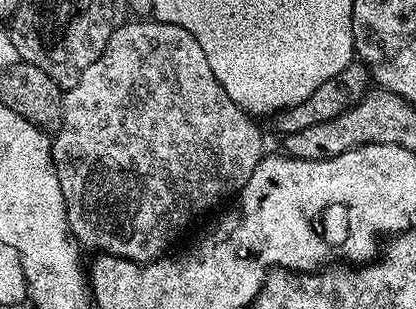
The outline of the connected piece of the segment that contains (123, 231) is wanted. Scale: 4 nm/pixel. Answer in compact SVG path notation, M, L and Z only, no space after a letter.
M134 18L121 24L108 38L108 46L80 74L80 82L65 93L62 101L62 125L52 136L54 169L56 178L60 178L60 190L66 203L66 217L70 227L70 235L78 241L83 249L91 248L91 253L128 258L137 264L148 264L167 255L170 243L189 226L197 212L205 208L214 208L221 200L237 197L242 187L252 178L252 170L261 162L264 155L262 149L262 132L257 128L255 117L244 109L224 91L224 86L216 82L216 74L212 74L212 66L208 66L208 58L204 58L204 50L200 50L200 42L188 30L180 26L165 24L153 18Z

